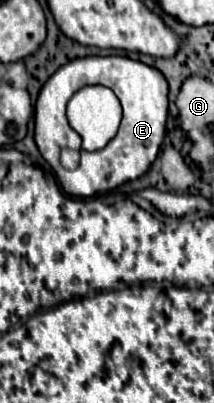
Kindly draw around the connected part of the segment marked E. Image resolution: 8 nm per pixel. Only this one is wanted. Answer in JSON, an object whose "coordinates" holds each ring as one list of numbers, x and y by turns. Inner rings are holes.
{"coordinates":[[90,55,68,61,44,83,34,107,34,121,36,121,34,139,42,157,54,169,62,189,72,197,92,197,96,193,110,191,126,181,138,179,148,171,164,141,166,117,168,117,168,83,158,69,144,65,142,61,134,61,130,57],[88,83,110,87,124,107,124,117,114,141,110,141,100,151,80,151,80,165,74,171,68,171,60,165,60,149,64,147,78,149,78,135,70,127,64,107,70,95]]}

